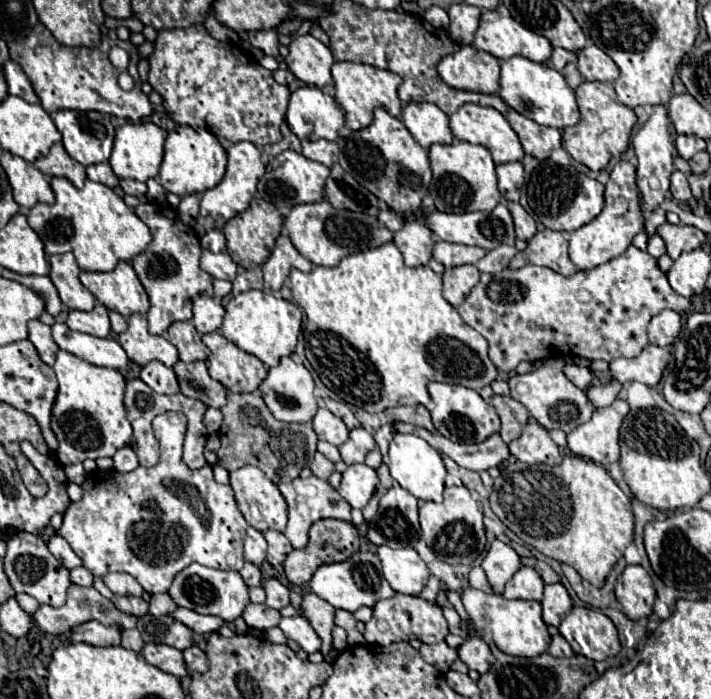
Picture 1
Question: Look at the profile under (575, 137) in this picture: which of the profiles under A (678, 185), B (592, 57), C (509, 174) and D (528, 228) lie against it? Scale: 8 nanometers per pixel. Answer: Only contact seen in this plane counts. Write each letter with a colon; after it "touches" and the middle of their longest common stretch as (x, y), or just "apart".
A: apart
B: touches (598, 81)
C: apart
D: apart

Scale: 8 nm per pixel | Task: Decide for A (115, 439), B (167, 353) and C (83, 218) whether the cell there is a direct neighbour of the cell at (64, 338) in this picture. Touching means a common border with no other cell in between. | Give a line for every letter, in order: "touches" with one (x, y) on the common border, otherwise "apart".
A: touches (89, 361)
B: touches (123, 349)
C: apart

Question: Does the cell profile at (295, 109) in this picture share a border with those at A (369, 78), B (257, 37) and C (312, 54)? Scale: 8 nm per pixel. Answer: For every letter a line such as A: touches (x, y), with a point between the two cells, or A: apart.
A: touches (340, 109)
B: apart
C: touches (312, 85)

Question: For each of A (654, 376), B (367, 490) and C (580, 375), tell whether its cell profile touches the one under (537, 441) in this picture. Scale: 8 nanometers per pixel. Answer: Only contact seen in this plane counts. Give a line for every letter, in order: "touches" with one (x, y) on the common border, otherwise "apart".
A: apart
B: apart
C: apart

